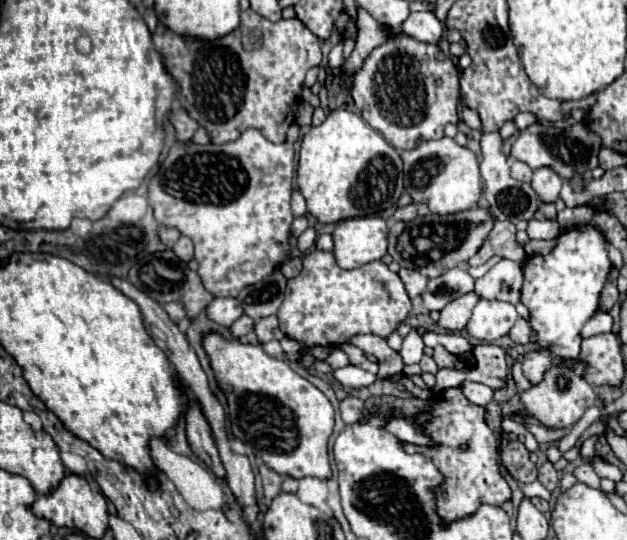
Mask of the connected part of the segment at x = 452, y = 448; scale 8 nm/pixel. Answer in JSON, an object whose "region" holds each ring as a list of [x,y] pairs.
{"region":[[[448,388],[448,390],[444,390],[444,394],[434,398],[430,414],[432,414],[432,420],[428,420],[424,424],[416,424],[416,428],[420,434],[434,440],[434,446],[418,446],[418,444],[408,444],[408,442],[402,442],[402,444],[406,444],[406,452],[418,452],[418,454],[434,460],[434,464],[442,472],[444,482],[436,488],[436,512],[438,512],[438,516],[442,516],[442,524],[450,524],[454,520],[460,520],[462,516],[468,516],[470,512],[476,512],[478,504],[502,506],[506,500],[510,500],[512,490],[498,470],[496,438],[484,420],[484,408],[470,404],[470,400],[466,400],[466,396],[462,396],[460,388]]]}

